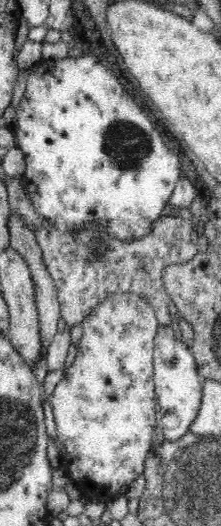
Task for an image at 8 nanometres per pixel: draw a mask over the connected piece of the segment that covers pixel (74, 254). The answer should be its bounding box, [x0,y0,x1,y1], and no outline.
[33,215,200,327]

